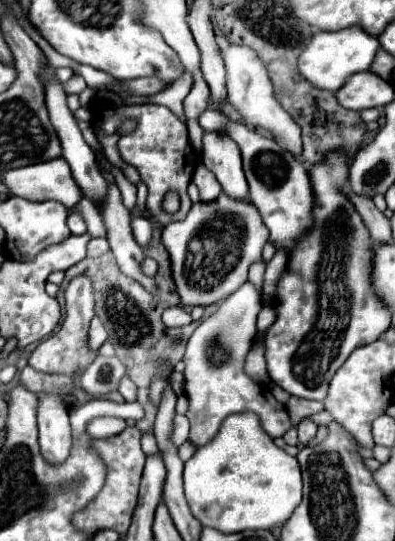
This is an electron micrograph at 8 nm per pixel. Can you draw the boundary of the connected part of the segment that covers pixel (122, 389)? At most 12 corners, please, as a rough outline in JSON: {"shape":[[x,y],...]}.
{"shape":[[123,377],[119,393],[125,401],[137,399],[137,387],[129,377]]}

